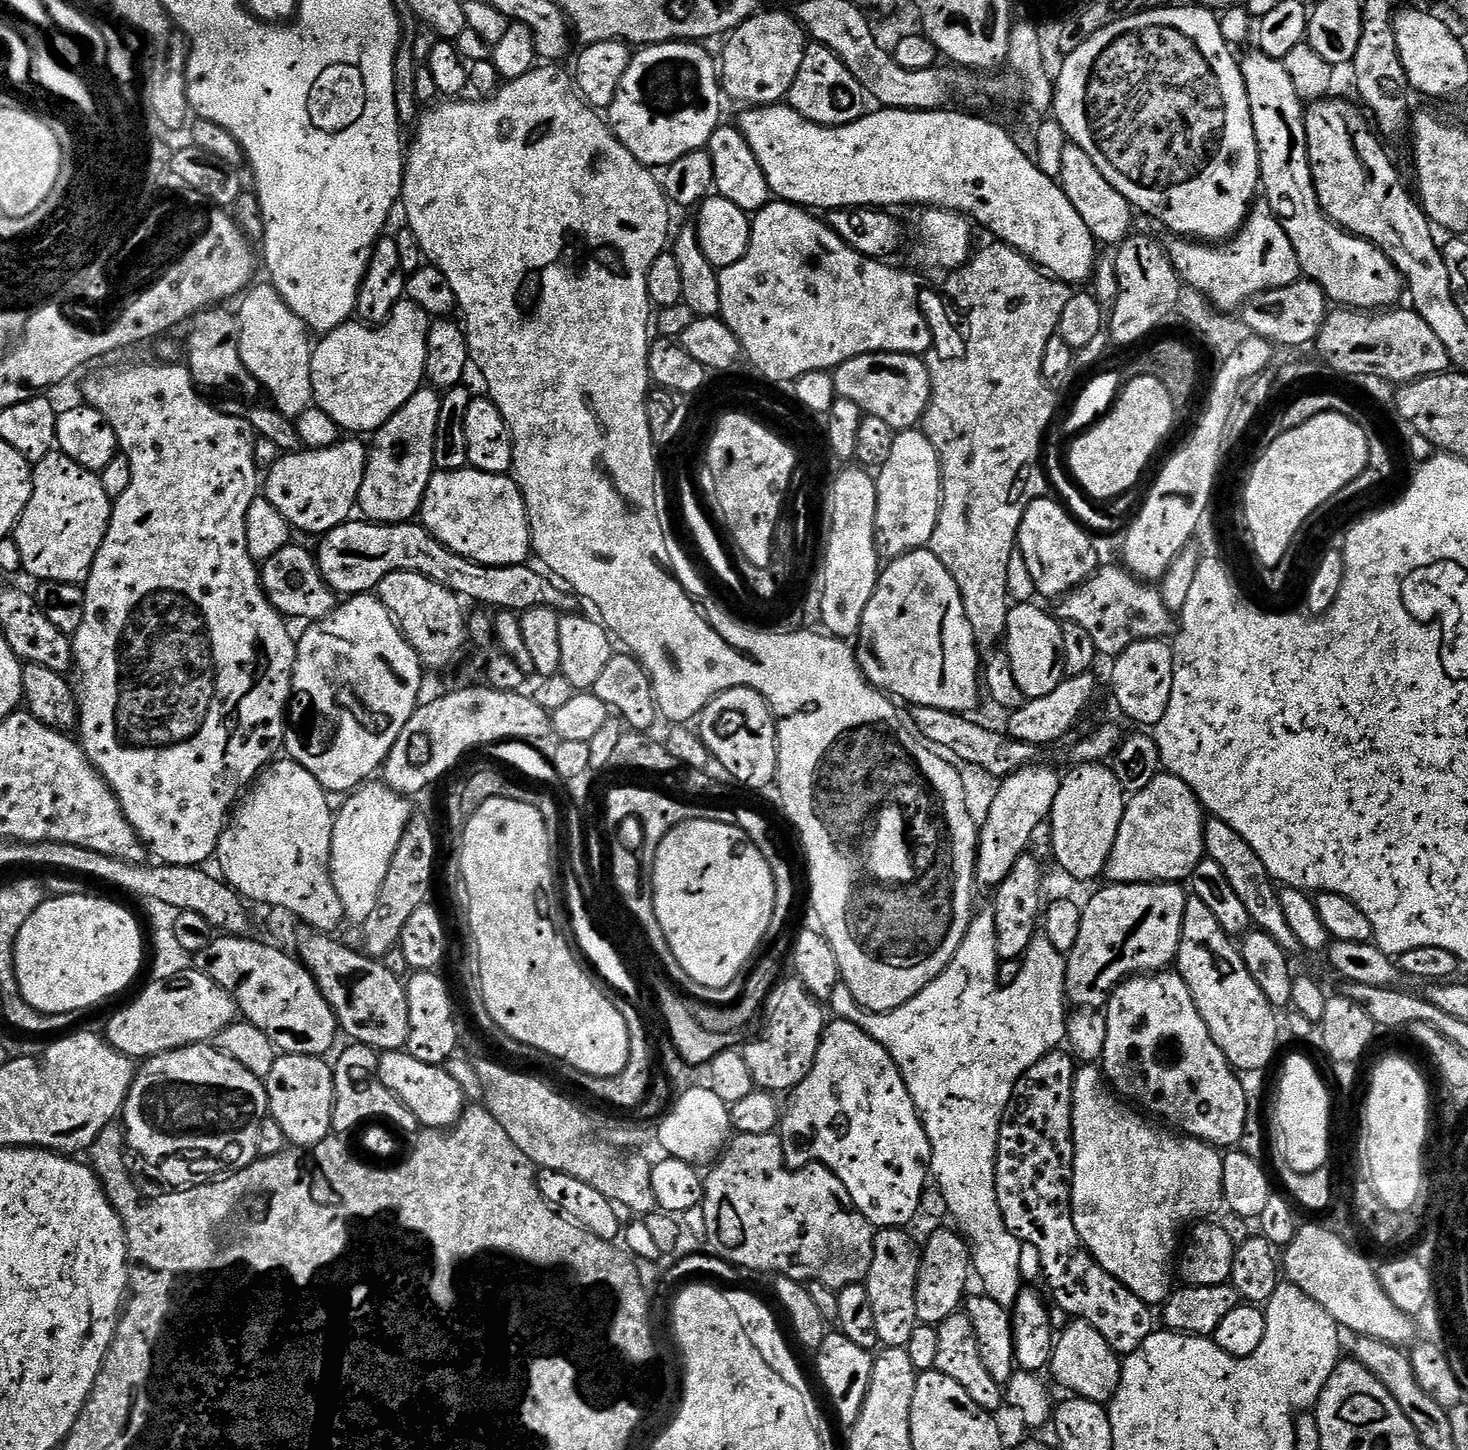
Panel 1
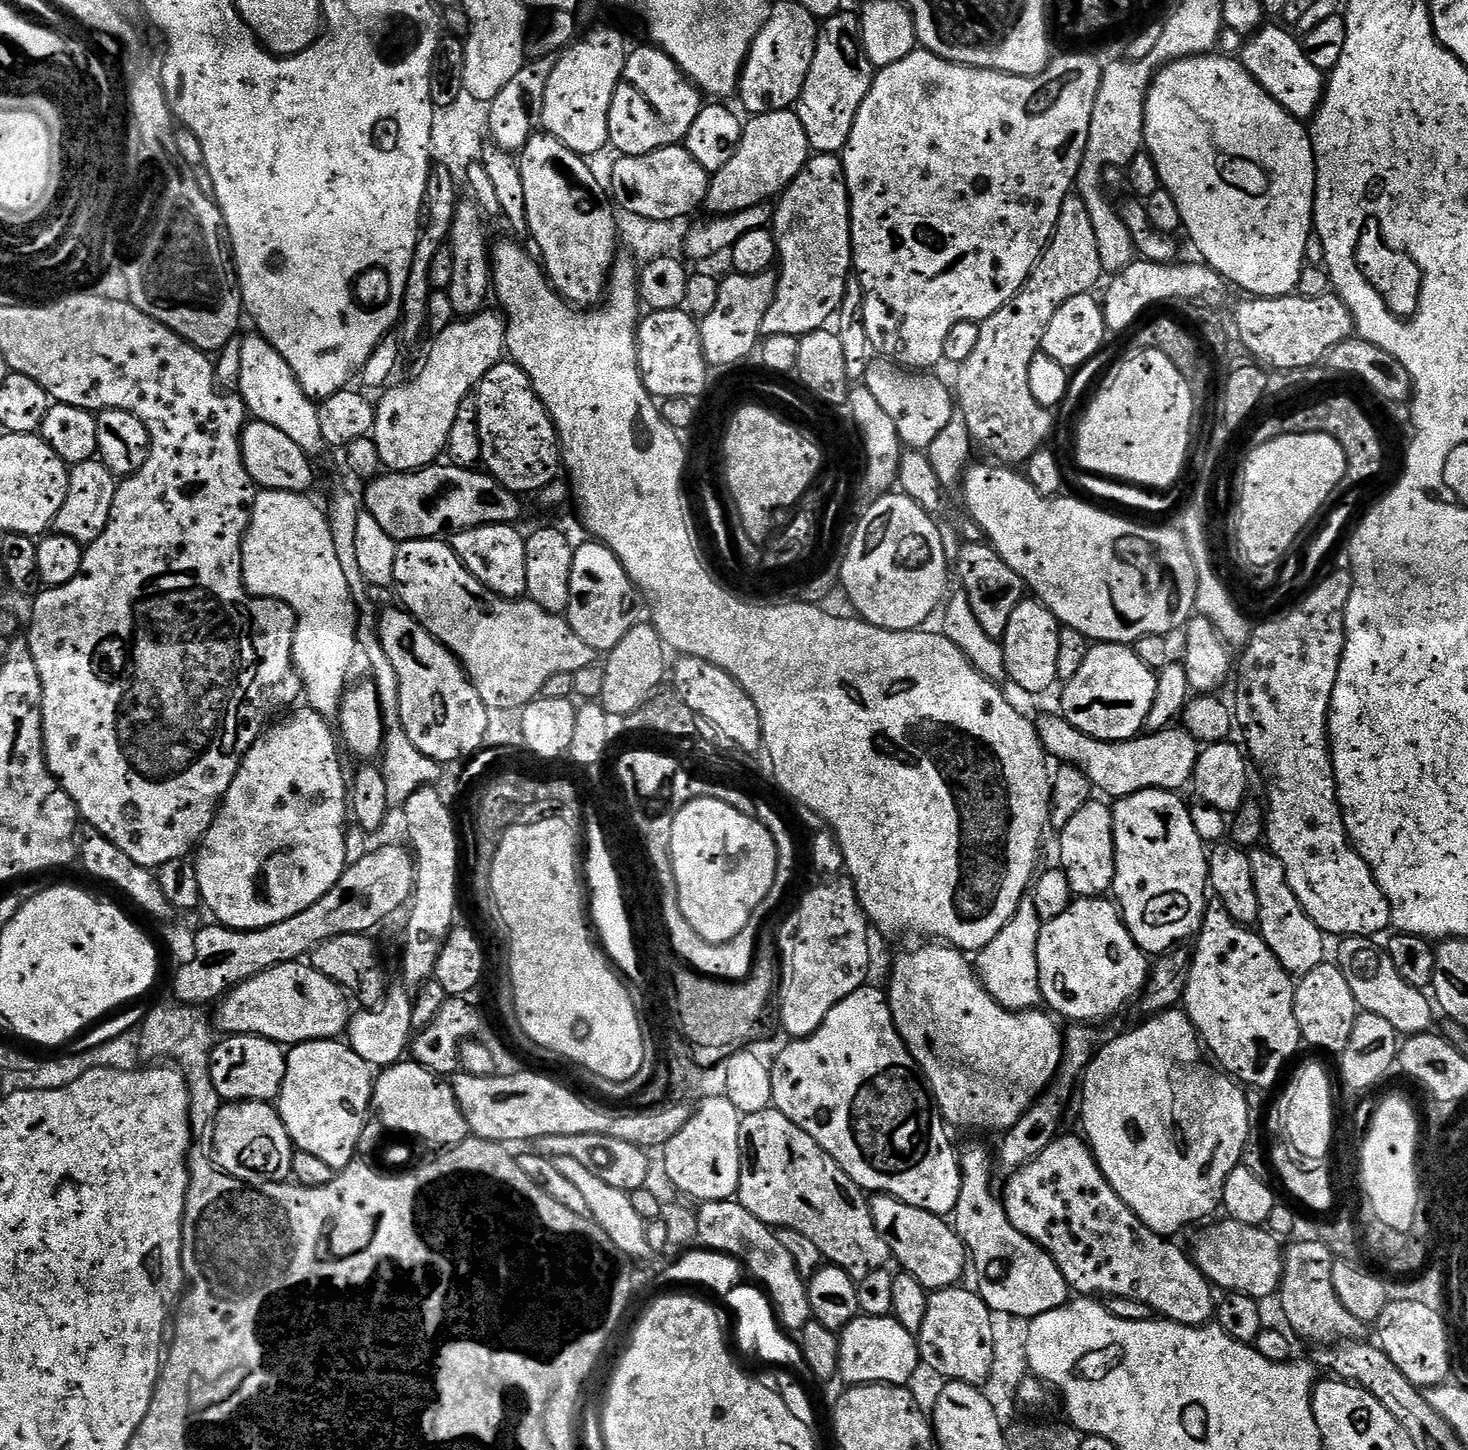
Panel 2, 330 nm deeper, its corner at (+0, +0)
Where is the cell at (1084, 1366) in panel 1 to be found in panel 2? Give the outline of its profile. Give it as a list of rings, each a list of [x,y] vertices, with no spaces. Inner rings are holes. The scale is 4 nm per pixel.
[[[968,1148],[959,1153],[960,1158],[960,1193],[956,1209],[953,1210],[950,1220],[954,1225],[956,1233],[960,1236],[960,1241],[968,1249],[971,1267],[976,1267],[976,1276],[980,1279],[978,1291],[986,1302],[990,1311],[1001,1311],[1002,1314],[1020,1316],[1025,1322],[1031,1321],[1034,1316],[1041,1316],[1050,1310],[1058,1310],[1069,1303],[1070,1289],[1066,1278],[1062,1278],[1062,1270],[1026,1234],[1018,1234],[1014,1226],[1010,1226],[1010,1218],[1006,1218],[1006,1210],[1003,1203],[992,1193],[992,1168],[994,1172],[994,1160],[988,1157],[988,1152],[984,1148]]]

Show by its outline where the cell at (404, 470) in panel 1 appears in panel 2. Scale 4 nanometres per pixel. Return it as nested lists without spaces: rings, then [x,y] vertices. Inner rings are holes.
[[[485,310],[476,316],[457,318],[450,326],[446,326],[446,330],[435,333],[431,337],[432,345],[428,348],[428,357],[425,358],[420,373],[409,384],[400,384],[397,388],[389,387],[383,393],[385,396],[378,400],[370,438],[378,450],[381,465],[389,473],[418,472],[420,468],[437,463],[445,455],[450,426],[454,426],[454,418],[458,415],[462,398],[473,395],[480,379],[506,356],[508,325],[499,311],[492,311]]]

